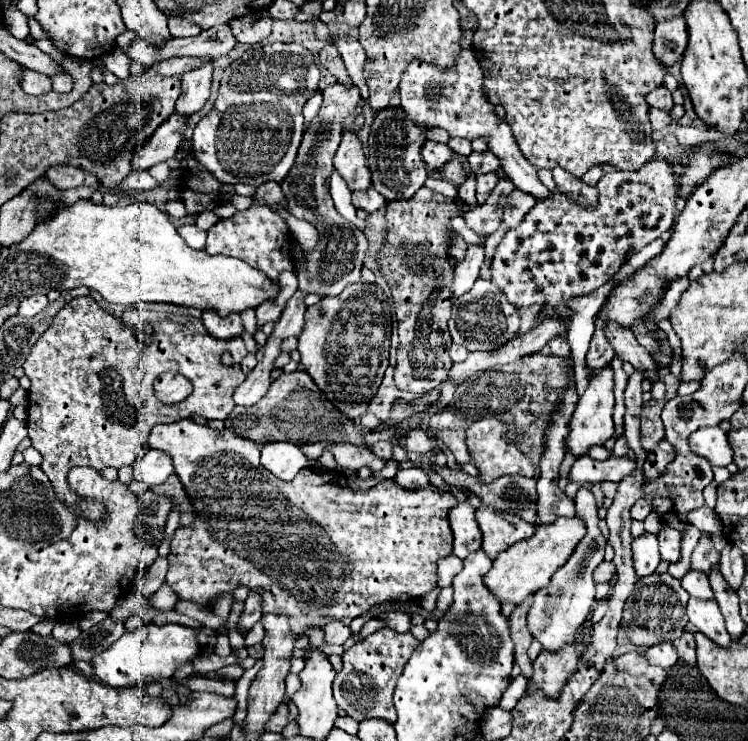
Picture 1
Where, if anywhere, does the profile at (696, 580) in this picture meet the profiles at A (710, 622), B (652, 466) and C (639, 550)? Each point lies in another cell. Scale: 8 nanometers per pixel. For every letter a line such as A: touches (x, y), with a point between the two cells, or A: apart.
A: touches (701, 598)
B: apart
C: apart

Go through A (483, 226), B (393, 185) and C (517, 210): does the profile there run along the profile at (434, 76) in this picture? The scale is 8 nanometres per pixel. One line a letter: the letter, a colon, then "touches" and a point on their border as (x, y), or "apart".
A: touches (512, 181)
B: touches (409, 118)
C: touches (525, 192)

